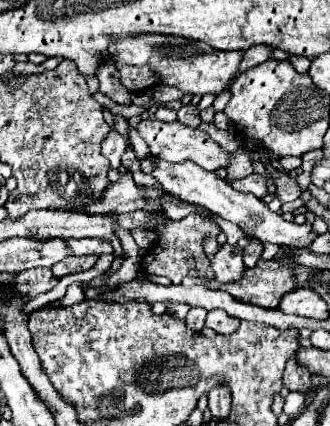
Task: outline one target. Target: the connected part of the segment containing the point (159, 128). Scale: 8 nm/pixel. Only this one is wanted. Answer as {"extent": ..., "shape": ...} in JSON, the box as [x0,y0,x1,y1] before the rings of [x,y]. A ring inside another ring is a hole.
{"extent":[137,120,229,170],"shape":[[[141,120],[137,126],[139,136],[147,142],[153,158],[163,158],[169,162],[195,162],[197,166],[205,170],[219,170],[221,166],[227,166],[229,152],[223,152],[201,128],[189,128],[181,122],[159,122],[159,120]]]}

